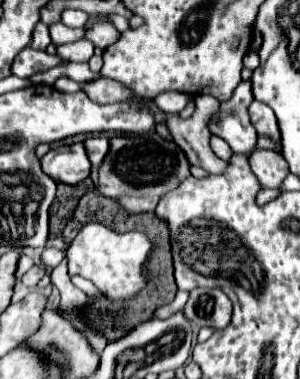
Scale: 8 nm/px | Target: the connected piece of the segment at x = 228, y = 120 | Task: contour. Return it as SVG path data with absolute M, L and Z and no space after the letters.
M241 80L231 100L221 104L217 124L211 122L211 134L221 136L235 154L251 154L257 148L257 132L247 118L247 106L251 102L251 80Z

